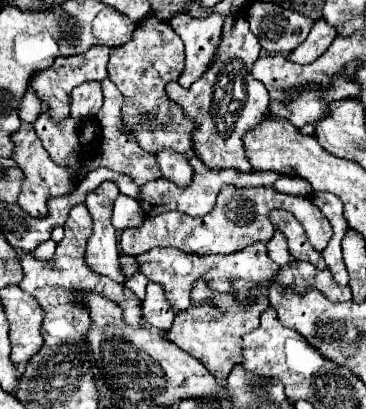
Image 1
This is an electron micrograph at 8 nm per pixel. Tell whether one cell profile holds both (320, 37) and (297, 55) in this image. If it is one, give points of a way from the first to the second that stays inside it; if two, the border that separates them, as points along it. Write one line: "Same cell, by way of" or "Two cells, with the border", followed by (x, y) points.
Same cell, by way of (309, 44)

